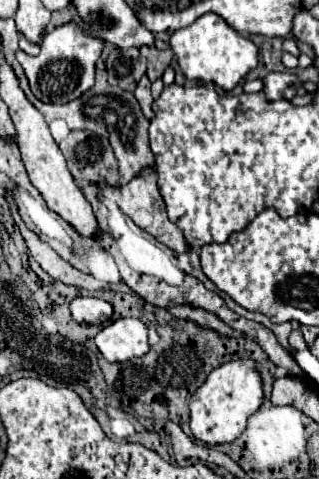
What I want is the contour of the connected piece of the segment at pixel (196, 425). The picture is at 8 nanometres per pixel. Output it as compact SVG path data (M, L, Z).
M231 359L211 371L207 381L191 397L190 429L194 438L207 445L220 445L234 441L245 429L249 415L263 403L263 377L253 359Z

